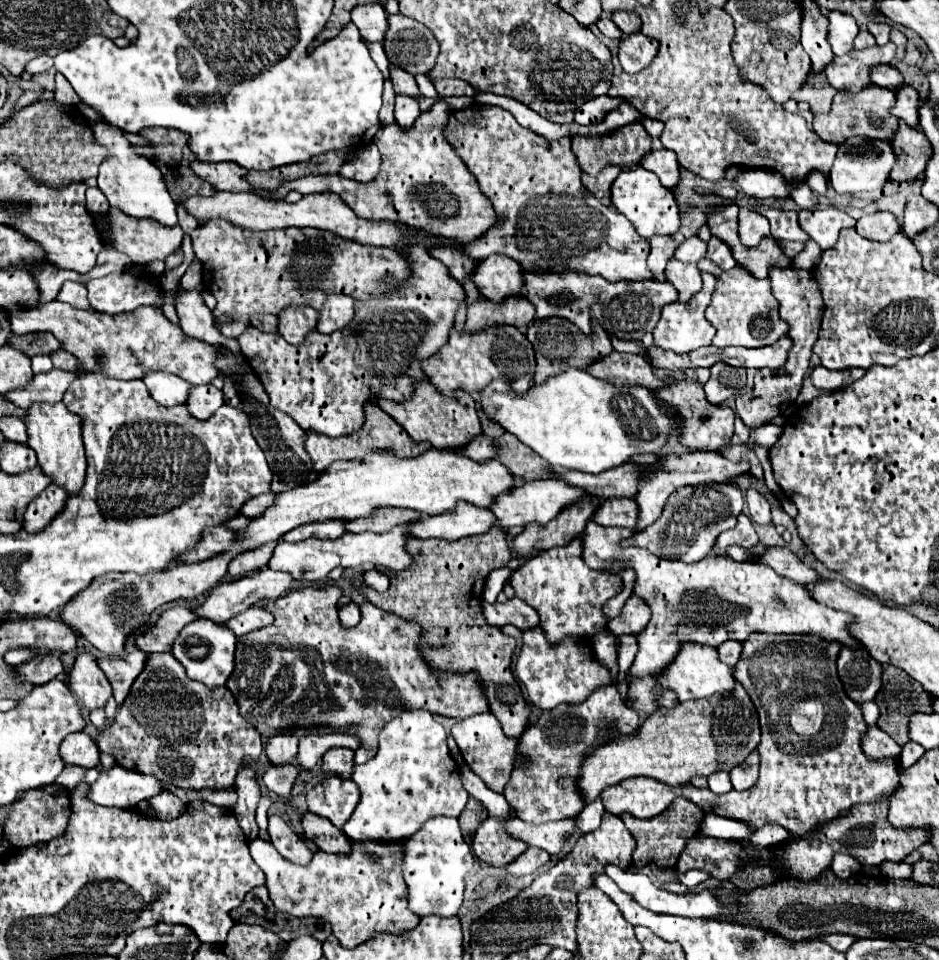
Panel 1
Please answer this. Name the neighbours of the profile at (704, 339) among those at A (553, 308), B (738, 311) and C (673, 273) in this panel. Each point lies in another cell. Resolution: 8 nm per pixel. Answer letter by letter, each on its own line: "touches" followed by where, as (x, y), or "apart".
A: touches (657, 321)
B: touches (710, 302)
C: touches (695, 293)

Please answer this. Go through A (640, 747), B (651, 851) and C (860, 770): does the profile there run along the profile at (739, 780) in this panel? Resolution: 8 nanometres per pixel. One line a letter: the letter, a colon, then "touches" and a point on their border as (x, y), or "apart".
A: touches (743, 761)
B: apart
C: touches (758, 776)

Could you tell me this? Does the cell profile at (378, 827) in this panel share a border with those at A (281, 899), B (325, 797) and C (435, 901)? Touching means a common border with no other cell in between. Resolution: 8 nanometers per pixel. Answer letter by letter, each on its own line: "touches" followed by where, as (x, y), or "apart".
A: touches (377, 840)
B: touches (356, 804)
C: touches (426, 822)

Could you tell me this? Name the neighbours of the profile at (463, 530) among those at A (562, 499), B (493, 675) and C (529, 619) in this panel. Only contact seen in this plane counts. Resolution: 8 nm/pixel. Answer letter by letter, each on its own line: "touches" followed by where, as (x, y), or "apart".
A: touches (495, 517)
B: touches (454, 539)
C: apart

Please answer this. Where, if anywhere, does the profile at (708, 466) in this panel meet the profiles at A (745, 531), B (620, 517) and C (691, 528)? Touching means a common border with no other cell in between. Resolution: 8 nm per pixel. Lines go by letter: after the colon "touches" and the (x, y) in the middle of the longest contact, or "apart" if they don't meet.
A: apart
B: touches (638, 513)
C: touches (674, 491)

